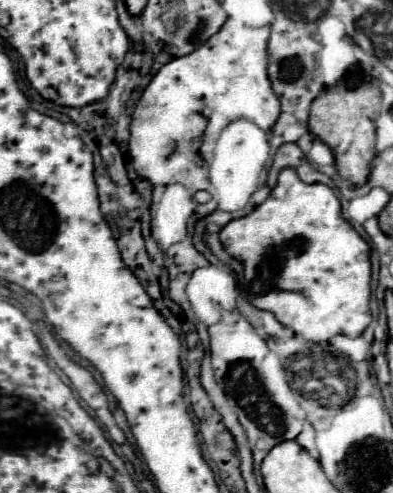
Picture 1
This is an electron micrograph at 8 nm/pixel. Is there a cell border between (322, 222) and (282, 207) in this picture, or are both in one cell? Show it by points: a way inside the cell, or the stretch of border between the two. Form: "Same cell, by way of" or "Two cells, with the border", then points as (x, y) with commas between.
Same cell, by way of (316, 209)

